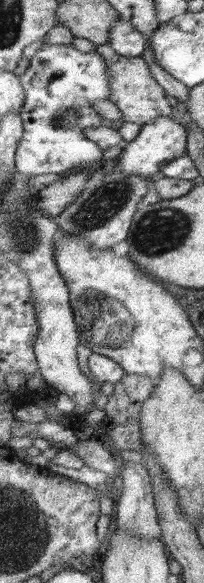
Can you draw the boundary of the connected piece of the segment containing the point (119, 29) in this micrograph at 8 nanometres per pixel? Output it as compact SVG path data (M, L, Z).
M122 16L111 24L109 44L115 52L126 58L143 57L147 46L145 34Z

